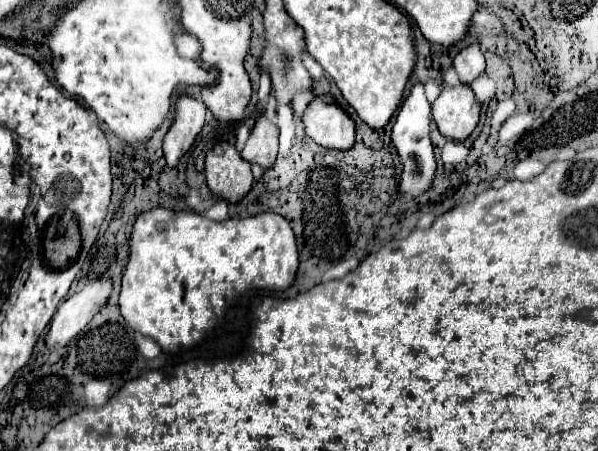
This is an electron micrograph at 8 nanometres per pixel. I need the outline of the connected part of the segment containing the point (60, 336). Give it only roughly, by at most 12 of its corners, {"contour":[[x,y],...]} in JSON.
{"contour":[[93,282],[51,318],[45,346],[65,346],[105,306],[111,282]]}

